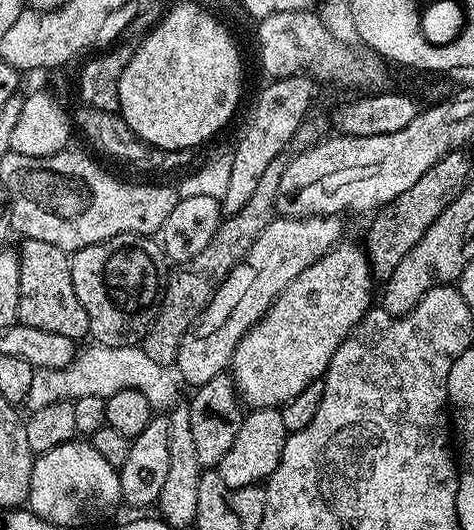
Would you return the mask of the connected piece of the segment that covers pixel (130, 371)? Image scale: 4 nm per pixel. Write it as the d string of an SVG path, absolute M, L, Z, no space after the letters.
M90 343L87 349L79 348L64 367L35 369L24 405L27 410L33 411L48 407L48 403L73 400L84 395L107 398L121 389L135 389L144 395L144 399L148 399L151 410L169 411L179 404L178 385L179 378L167 366L155 363L150 356L144 355L137 344L108 347Z

